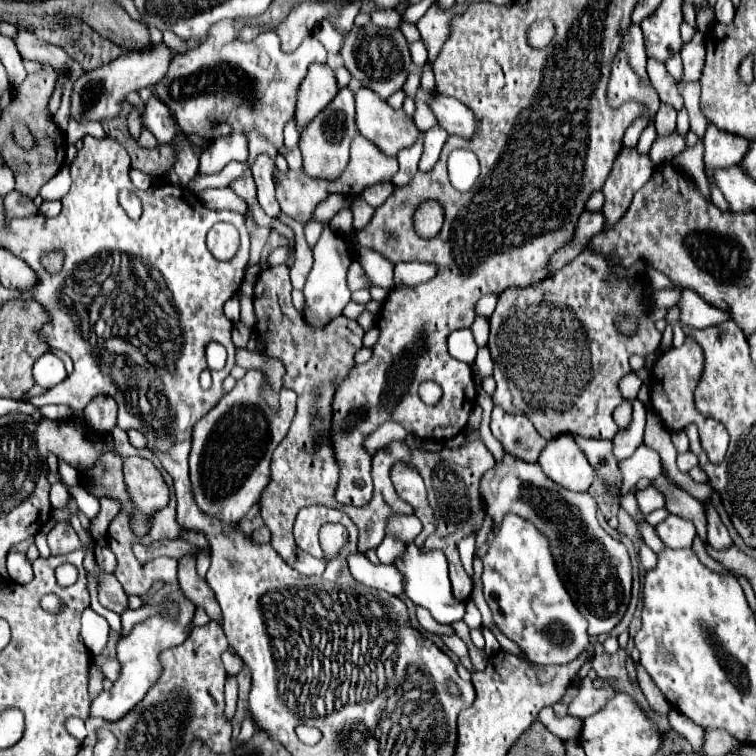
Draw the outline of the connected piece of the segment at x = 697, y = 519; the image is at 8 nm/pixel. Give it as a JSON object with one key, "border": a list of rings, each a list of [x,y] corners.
{"border":[[[657,477],[657,481],[651,481],[651,485],[657,485],[657,489],[663,489],[665,493],[665,509],[669,513],[675,513],[679,517],[687,517],[697,527],[697,535],[701,539],[707,537],[705,527],[705,507],[701,501],[693,499],[687,491],[681,491],[677,487],[671,487],[665,477]]]}

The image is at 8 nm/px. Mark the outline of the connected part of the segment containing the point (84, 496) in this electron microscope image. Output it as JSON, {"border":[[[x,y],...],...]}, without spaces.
{"border":[[[79,485],[68,489],[68,492],[71,497],[77,501],[79,509],[87,515],[87,519],[93,521],[93,519],[97,517],[97,513],[99,513],[99,499],[95,499],[93,495],[89,495],[89,493],[87,493],[83,487],[79,487]]]}

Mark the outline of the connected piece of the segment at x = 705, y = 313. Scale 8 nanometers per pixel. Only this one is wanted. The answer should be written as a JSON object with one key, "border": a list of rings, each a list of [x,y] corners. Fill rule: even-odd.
{"border":[[[683,289],[681,297],[677,301],[677,307],[681,311],[679,321],[687,327],[695,327],[695,329],[703,329],[709,325],[719,325],[729,317],[729,313],[719,311],[717,307],[711,307],[709,303],[705,303],[693,289]]]}

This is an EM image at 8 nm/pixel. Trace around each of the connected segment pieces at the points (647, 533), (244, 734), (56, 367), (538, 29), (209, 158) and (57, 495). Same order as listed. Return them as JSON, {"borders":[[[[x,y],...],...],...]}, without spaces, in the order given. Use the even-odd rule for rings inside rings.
{"borders":[[[[635,521],[635,523],[637,523],[637,529],[639,529],[639,533],[641,533],[645,545],[649,545],[655,553],[661,551],[661,549],[665,549],[665,545],[661,543],[661,539],[657,537],[655,529],[653,529],[649,523],[645,523],[645,521]]],[[[247,717],[245,721],[243,721],[243,727],[241,727],[241,733],[239,733],[239,737],[237,737],[237,745],[243,745],[245,741],[249,741],[251,739],[251,735],[255,733],[255,723],[253,723],[253,719],[251,717]]],[[[47,351],[45,355],[41,355],[33,367],[33,377],[37,381],[37,385],[41,385],[43,389],[51,389],[57,383],[61,383],[67,373],[65,373],[65,365],[63,361],[53,355],[51,351]]],[[[535,21],[529,27],[529,45],[533,49],[541,49],[545,47],[555,35],[555,25],[551,21]]],[[[241,133],[223,135],[223,137],[217,137],[207,151],[201,153],[199,173],[217,173],[231,161],[245,163],[247,157],[249,157],[247,139]]],[[[55,483],[49,491],[49,501],[51,501],[53,507],[61,507],[67,501],[67,497],[69,497],[69,493],[61,483]]]]}

